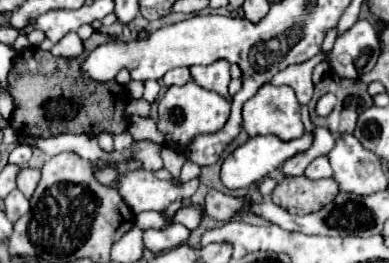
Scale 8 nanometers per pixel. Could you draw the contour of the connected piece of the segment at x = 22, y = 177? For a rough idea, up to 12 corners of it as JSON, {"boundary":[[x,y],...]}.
{"boundary":[[24,167],[18,175],[18,189],[32,197],[40,181],[40,169]]}

